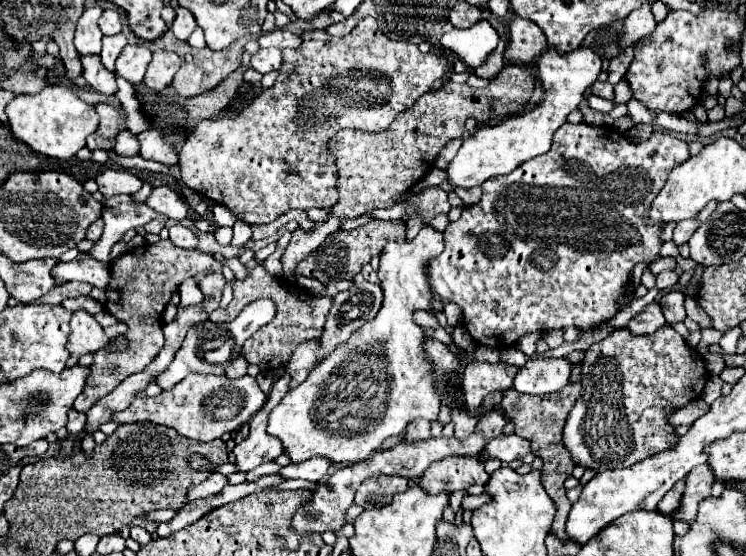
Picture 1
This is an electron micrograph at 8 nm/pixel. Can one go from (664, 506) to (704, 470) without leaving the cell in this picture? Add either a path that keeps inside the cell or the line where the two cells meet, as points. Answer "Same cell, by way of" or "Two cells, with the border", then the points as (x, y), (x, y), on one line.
Two cells, with the border (669, 514), (671, 514), (671, 512), (674, 512), (675, 508), (679, 507), (685, 489), (685, 479)

